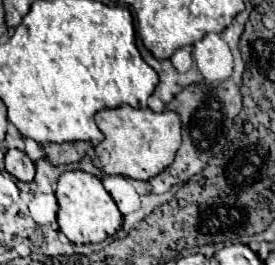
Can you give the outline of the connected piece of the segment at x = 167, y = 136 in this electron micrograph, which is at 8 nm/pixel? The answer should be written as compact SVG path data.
M127 104L101 110L97 126L105 134L103 142L95 146L93 164L107 174L121 174L133 180L149 180L161 174L175 158L181 146L181 118L175 110L153 112L149 108L131 108Z

